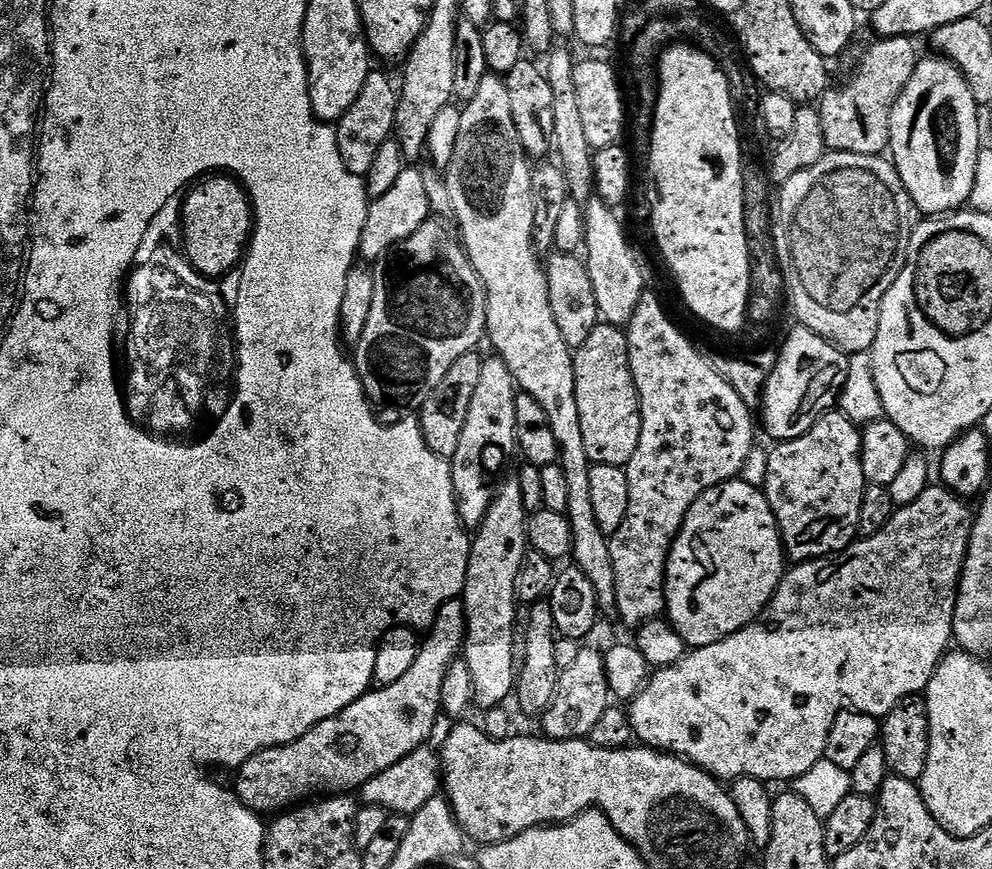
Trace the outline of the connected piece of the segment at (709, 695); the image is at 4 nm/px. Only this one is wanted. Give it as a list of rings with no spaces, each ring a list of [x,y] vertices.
[[[930,486],[914,502],[897,507],[896,513],[873,536],[868,536],[865,540],[857,538],[847,548],[830,556],[822,556],[819,560],[806,560],[789,567],[780,579],[780,585],[772,600],[752,623],[722,638],[722,642],[688,650],[680,661],[667,668],[655,669],[649,675],[647,684],[630,701],[635,739],[641,745],[687,758],[697,768],[703,768],[705,772],[724,782],[737,780],[739,776],[749,776],[765,782],[795,782],[799,776],[806,774],[806,770],[810,770],[810,766],[824,759],[826,738],[839,712],[851,710],[883,718],[890,714],[890,710],[894,710],[894,706],[898,706],[898,702],[902,702],[902,698],[923,693],[954,640],[952,627],[956,596],[960,593],[960,576],[964,573],[964,559],[968,556],[968,543],[972,537],[974,523],[974,512],[973,509],[968,509],[968,504],[967,499],[954,495],[949,488]]]

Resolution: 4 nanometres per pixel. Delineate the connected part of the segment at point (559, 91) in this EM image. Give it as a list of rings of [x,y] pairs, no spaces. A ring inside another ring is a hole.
[[[553,47],[552,51],[547,53],[546,71],[550,90],[554,90],[554,138],[552,143],[559,163],[566,174],[568,191],[571,199],[577,204],[584,206],[588,200],[594,196],[596,179],[594,178],[594,166],[592,157],[594,149],[586,138],[586,126],[582,122],[582,109],[578,104],[578,90],[574,82],[574,70],[578,63],[577,57],[572,57],[572,52],[568,48]]]

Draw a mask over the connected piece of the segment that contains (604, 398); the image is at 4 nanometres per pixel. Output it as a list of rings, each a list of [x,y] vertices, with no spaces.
[[[607,322],[590,330],[590,338],[575,349],[574,390],[578,398],[578,419],[582,421],[582,443],[586,445],[588,461],[592,465],[624,468],[638,450],[638,438],[642,434],[640,395],[630,370],[628,338],[623,327]]]

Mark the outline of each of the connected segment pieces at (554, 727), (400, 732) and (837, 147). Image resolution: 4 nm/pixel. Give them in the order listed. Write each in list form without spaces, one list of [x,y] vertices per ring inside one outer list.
[[[581,647],[578,659],[566,666],[557,678],[554,698],[544,715],[539,717],[539,727],[544,727],[543,735],[549,740],[582,740],[594,730],[602,710],[610,707],[610,693],[603,651],[596,648]]]
[[[457,598],[446,602],[438,610],[436,620],[427,629],[423,637],[418,658],[414,658],[414,666],[398,682],[381,688],[373,687],[364,693],[346,710],[334,714],[334,718],[326,718],[318,722],[302,738],[287,741],[278,748],[264,748],[240,765],[234,791],[248,809],[257,814],[272,812],[280,814],[309,798],[324,798],[329,794],[352,794],[363,789],[365,782],[382,774],[382,770],[390,770],[394,762],[402,762],[406,754],[425,747],[436,728],[436,719],[441,719],[440,699],[442,698],[442,678],[446,678],[446,670],[450,670],[453,660],[463,649],[468,638],[466,626],[466,610],[463,599]]]
[[[885,36],[873,41],[856,68],[856,76],[850,77],[848,84],[841,88],[833,87],[819,101],[822,132],[833,152],[884,156],[889,151],[889,118],[892,111],[888,109],[890,104],[884,90],[878,90],[876,84],[896,84],[898,94],[898,90],[902,90],[902,84],[910,82],[918,63],[917,41],[906,36]]]

